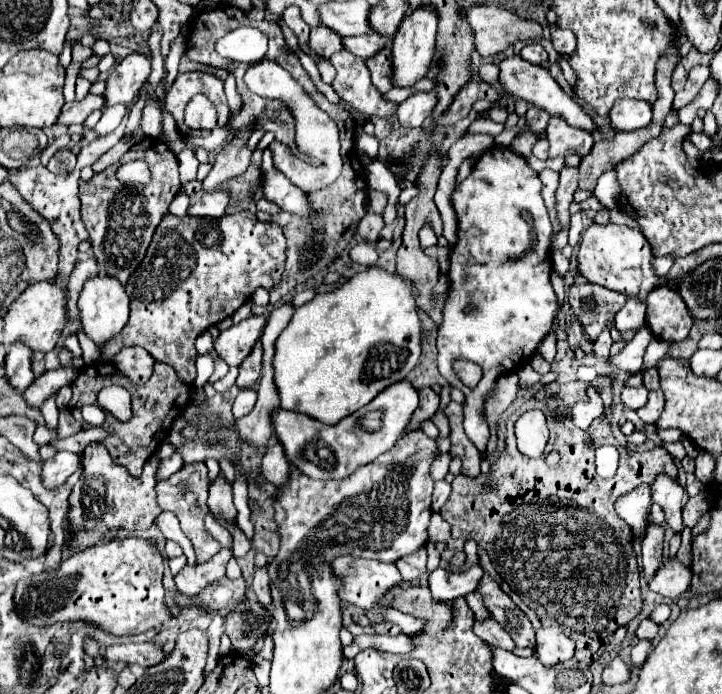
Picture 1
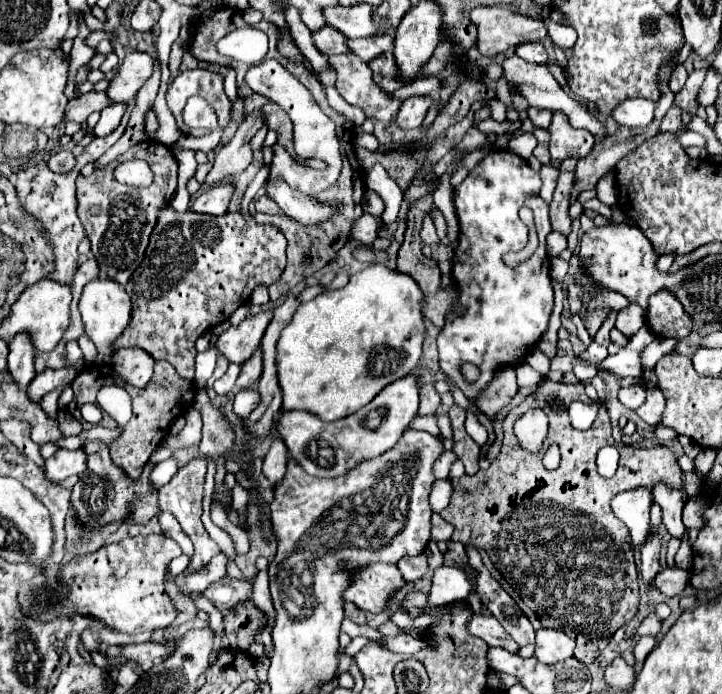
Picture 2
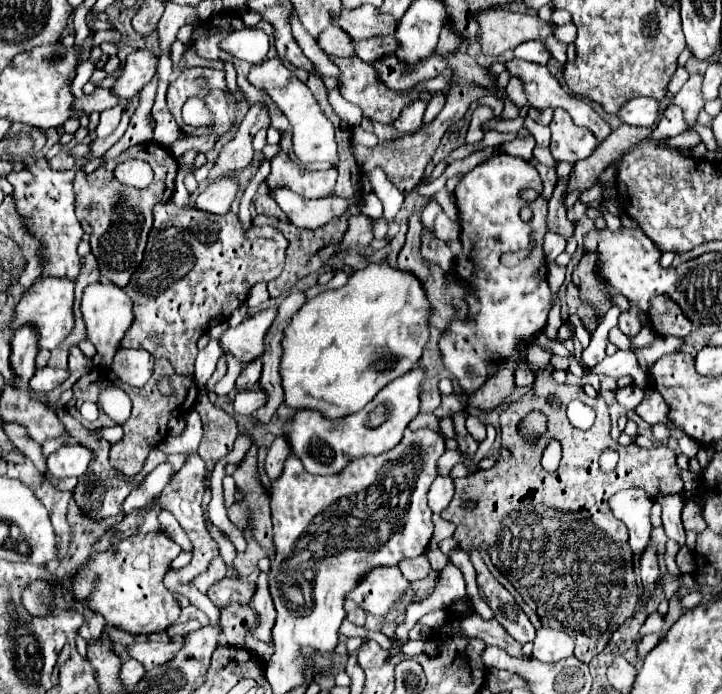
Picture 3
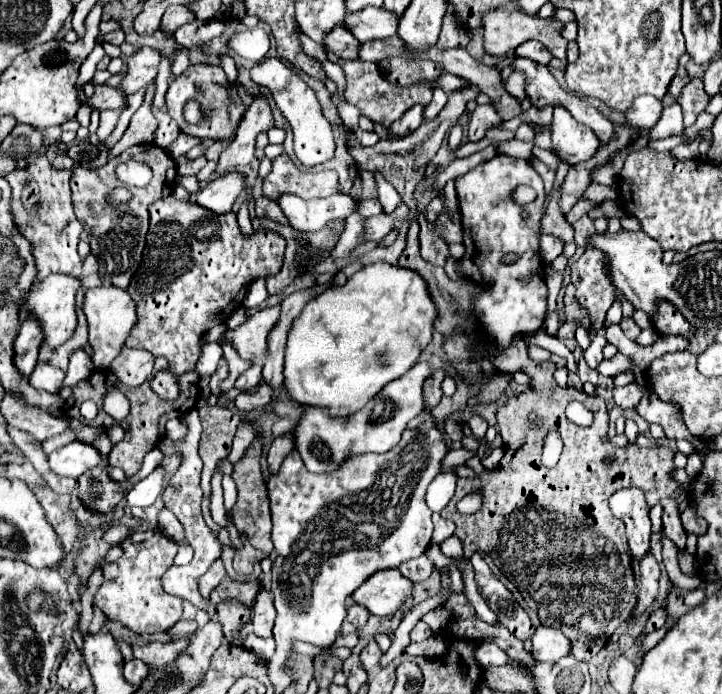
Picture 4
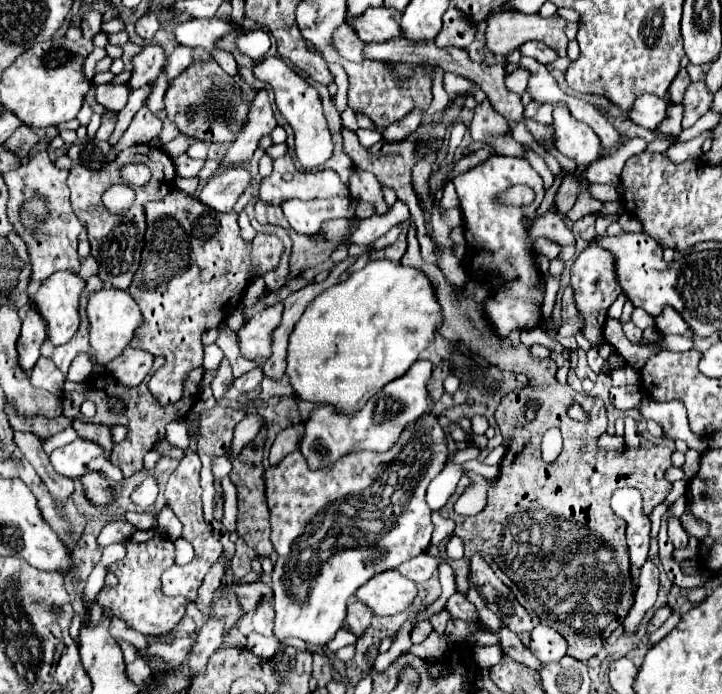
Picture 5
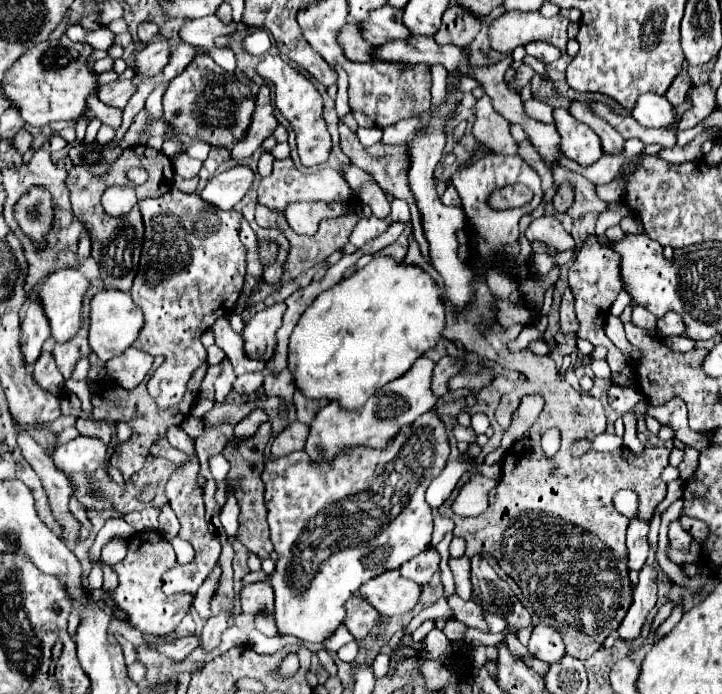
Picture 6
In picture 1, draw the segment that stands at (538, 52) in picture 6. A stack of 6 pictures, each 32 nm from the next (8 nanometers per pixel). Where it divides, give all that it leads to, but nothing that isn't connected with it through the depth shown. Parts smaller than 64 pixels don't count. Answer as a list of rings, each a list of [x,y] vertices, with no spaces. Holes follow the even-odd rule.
[[[532,42],[532,44],[524,46],[524,48],[522,48],[522,52],[520,52],[520,56],[522,56],[524,60],[532,62],[532,64],[544,64],[544,62],[548,60],[546,50],[544,50],[540,44],[536,44],[536,42]]]

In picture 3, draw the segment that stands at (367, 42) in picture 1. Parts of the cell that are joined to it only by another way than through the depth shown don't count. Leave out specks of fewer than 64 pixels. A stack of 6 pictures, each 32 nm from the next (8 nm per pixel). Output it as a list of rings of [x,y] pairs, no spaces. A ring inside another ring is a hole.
[[[376,36],[368,40],[354,40],[354,52],[364,62],[374,62],[386,54],[394,54],[396,38],[394,36]]]

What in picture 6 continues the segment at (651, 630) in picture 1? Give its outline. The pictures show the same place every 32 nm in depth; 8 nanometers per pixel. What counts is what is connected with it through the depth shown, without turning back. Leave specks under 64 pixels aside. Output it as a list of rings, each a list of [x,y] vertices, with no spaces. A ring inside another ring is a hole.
[[[666,602],[664,606],[660,606],[660,608],[658,608],[658,612],[656,612],[656,616],[654,616],[654,622],[652,622],[652,626],[650,626],[650,630],[652,630],[652,632],[654,632],[654,630],[656,630],[656,628],[658,628],[658,626],[660,626],[668,616],[670,616],[672,608],[674,608],[674,606],[672,606],[672,602]]]

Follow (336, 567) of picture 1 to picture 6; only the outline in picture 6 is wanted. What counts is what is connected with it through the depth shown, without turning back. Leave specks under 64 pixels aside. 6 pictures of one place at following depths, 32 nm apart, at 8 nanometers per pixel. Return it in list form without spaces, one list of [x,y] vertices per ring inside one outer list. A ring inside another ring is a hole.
[[[388,570],[360,586],[358,596],[376,608],[380,616],[396,616],[410,612],[416,606],[420,598],[420,586],[400,576],[398,570]]]

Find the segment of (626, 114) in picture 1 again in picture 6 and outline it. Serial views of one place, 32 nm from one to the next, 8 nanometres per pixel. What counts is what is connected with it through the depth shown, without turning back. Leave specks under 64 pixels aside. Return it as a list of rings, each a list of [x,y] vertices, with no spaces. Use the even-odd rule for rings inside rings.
[[[648,92],[636,100],[632,118],[646,128],[662,128],[674,122],[674,106],[664,96]]]

